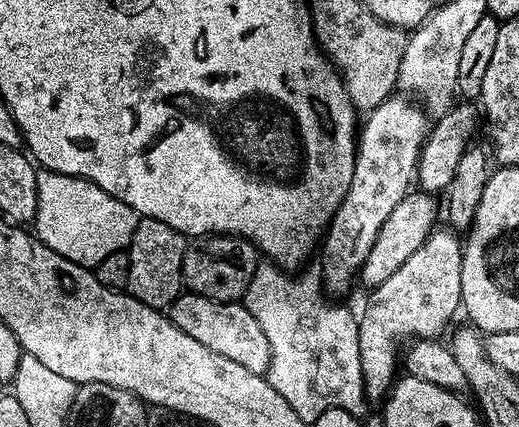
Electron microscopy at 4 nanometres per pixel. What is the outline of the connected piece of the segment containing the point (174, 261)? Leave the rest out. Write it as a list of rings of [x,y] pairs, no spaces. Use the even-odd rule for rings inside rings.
[[[150,216],[138,219],[135,234],[127,249],[129,253],[128,295],[134,296],[139,302],[152,308],[168,309],[169,305],[183,292],[181,267],[186,243],[185,235],[167,226],[167,222],[159,222]]]

